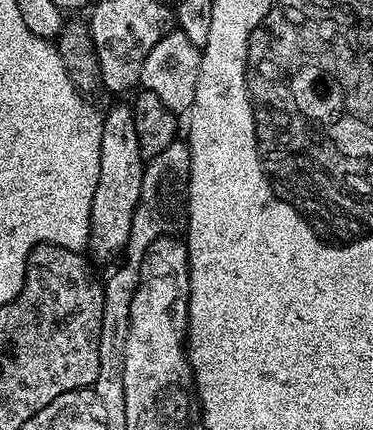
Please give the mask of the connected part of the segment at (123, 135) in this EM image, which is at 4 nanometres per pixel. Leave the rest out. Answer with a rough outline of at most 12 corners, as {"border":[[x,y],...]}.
{"border":[[129,104],[105,110],[89,252],[121,254],[144,158]]}

